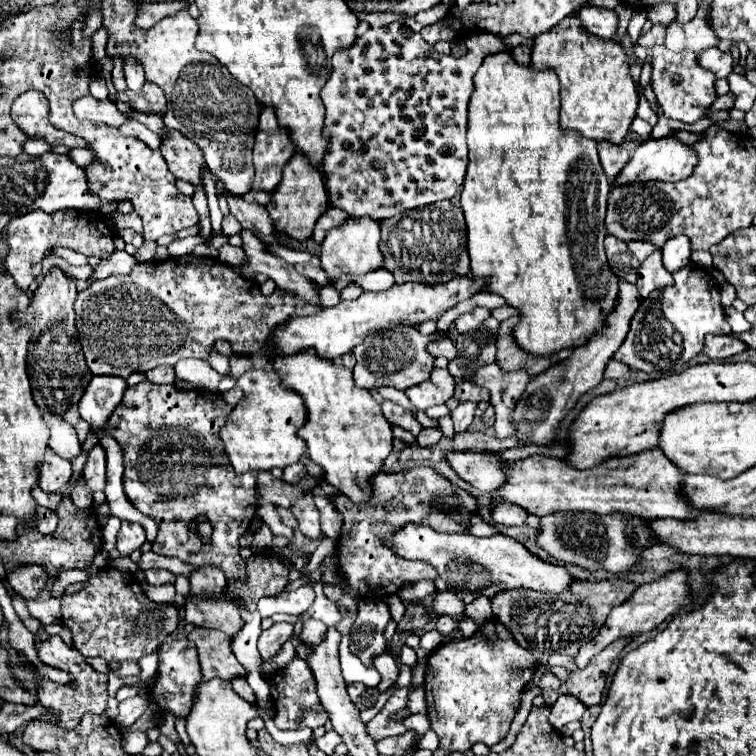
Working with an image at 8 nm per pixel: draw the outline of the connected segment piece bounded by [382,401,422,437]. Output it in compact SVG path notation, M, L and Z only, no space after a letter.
M384 401L382 411L384 411L384 417L388 419L388 423L410 431L414 437L418 437L418 433L422 431L422 425L418 423L418 419L410 411L406 411L404 407L400 407L400 405L392 403L392 401Z

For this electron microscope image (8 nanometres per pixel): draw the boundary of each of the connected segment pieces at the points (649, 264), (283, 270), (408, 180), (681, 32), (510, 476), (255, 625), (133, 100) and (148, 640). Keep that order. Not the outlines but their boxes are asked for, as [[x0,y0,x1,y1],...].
[[638,253,674,297],[241,230,322,307],[322,5,510,221],[664,7,718,53],[494,449,690,519],[222,589,272,707],[128,83,166,115],[62,569,178,661]]

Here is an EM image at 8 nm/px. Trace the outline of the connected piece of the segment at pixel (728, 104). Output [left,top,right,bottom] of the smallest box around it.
[706,93,734,117]

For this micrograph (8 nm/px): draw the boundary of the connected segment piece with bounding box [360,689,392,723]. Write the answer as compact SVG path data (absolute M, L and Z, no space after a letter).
M392 689L384 691L384 693L378 697L376 704L372 708L360 712L360 718L364 723L369 722L384 707L384 703L386 703L388 697L390 697L390 693L392 693Z

